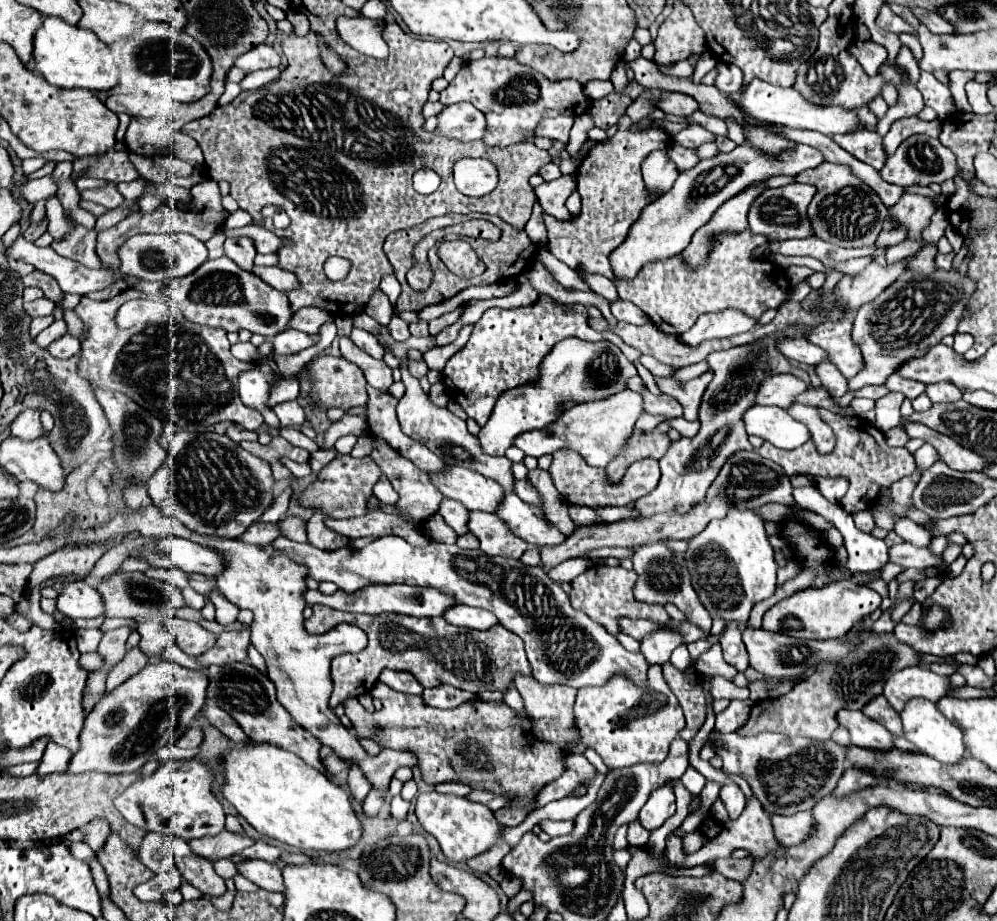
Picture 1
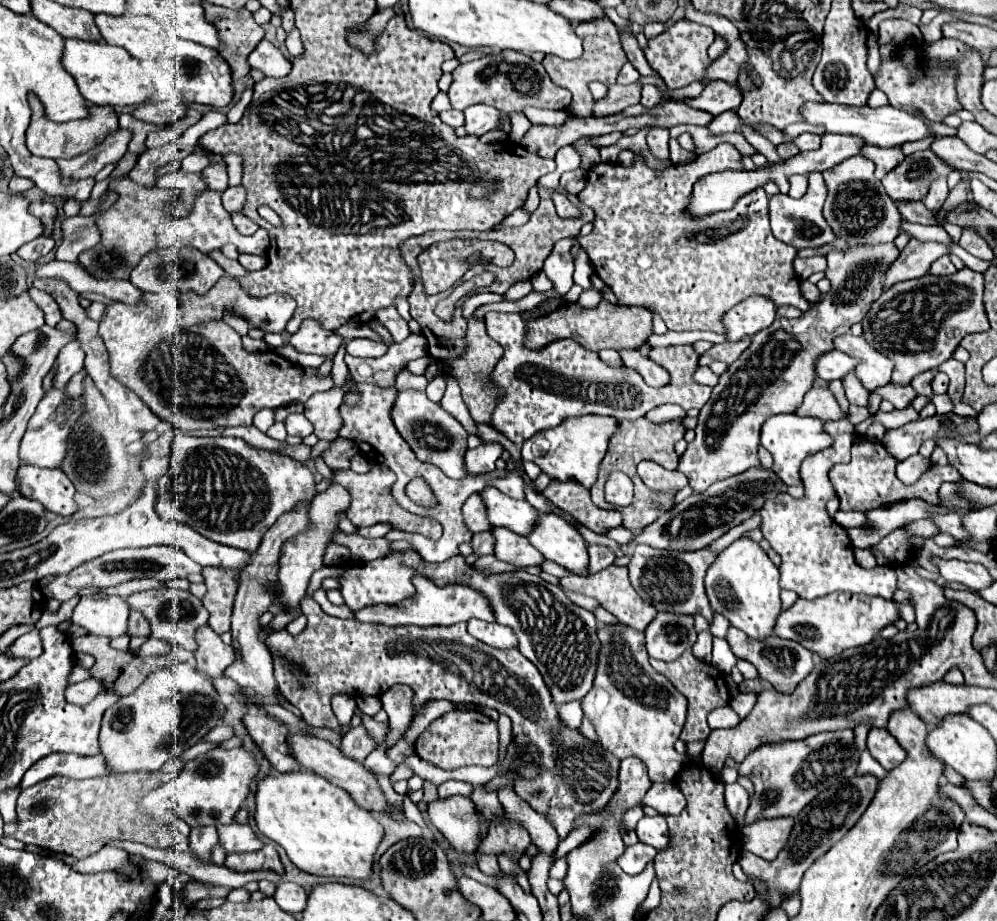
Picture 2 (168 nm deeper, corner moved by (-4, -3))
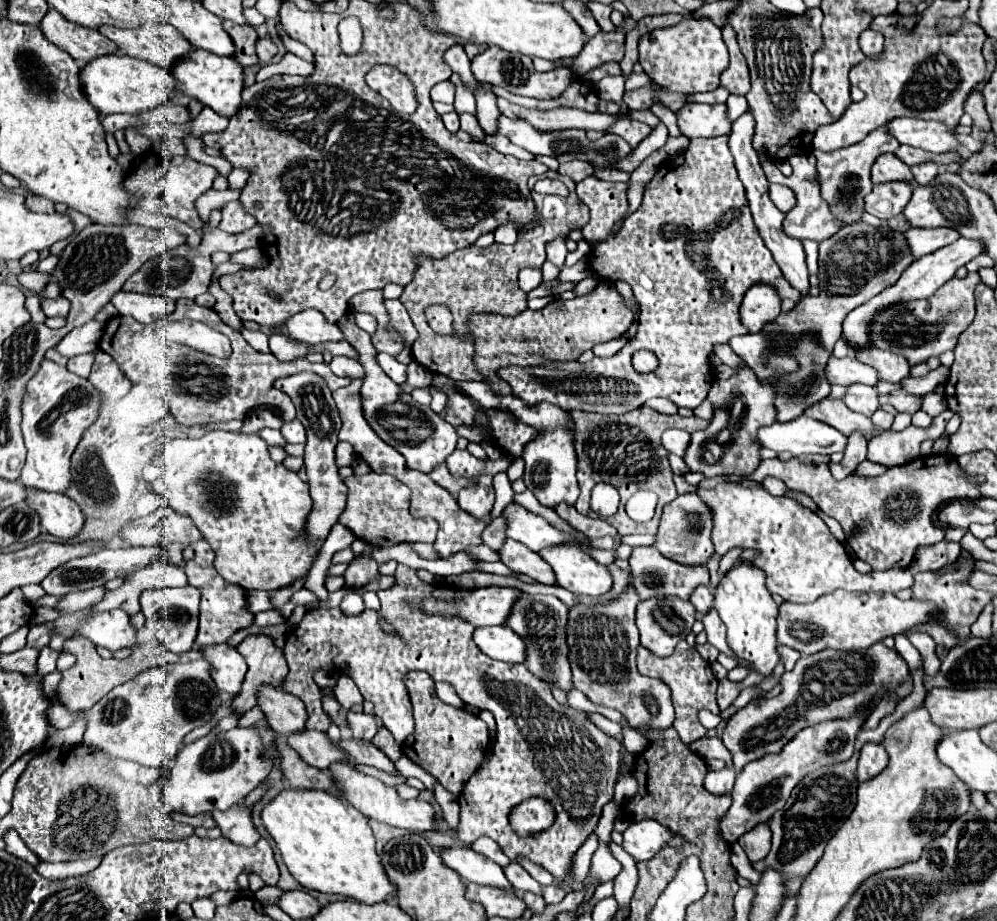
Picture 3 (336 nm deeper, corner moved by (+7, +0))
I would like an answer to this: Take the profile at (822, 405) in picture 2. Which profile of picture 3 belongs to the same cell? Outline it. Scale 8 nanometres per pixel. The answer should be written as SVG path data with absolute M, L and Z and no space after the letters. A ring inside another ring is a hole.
M825 398L825 402L819 402L817 406L813 406L813 410L805 410L807 416L825 422L829 426L833 426L835 430L839 430L841 434L845 434L847 438L853 432L861 432L861 436L865 440L871 440L875 436L879 436L883 430L875 428L873 422L857 412L851 412L843 400L835 400L835 398Z

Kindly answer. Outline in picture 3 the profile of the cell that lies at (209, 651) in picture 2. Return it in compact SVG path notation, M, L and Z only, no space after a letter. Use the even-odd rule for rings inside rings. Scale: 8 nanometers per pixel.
M229 644L207 646L203 648L203 652L205 652L205 660L211 664L211 674L217 688L221 692L227 692L231 698L235 698L241 692L241 684L249 668L245 658Z

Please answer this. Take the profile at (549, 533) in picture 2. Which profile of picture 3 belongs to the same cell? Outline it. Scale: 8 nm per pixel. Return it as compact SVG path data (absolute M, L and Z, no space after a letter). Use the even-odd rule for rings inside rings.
M557 546L557 550L543 550L541 556L553 566L557 584L573 596L603 596L613 586L609 568L595 562L581 548Z

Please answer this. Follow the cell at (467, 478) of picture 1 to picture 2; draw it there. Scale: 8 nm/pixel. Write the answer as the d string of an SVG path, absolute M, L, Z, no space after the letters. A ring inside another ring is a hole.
M486 487L478 495L486 505L488 521L492 525L500 525L522 535L528 535L528 529L536 525L536 517L540 513L528 501L516 501L496 487Z

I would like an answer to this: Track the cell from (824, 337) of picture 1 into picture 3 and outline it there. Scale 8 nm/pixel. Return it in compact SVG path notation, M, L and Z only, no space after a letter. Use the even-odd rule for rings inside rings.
M865 346L863 350L855 350L855 358L877 368L881 374L881 380L887 380L887 382L901 382L911 376L911 366L907 358L901 354L893 354L889 350Z

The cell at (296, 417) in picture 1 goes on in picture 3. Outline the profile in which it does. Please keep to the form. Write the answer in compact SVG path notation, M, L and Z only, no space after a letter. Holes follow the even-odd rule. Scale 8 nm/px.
M293 420L293 422L285 422L281 426L281 434L285 436L287 442L293 442L293 444L305 444L305 428L301 422Z

